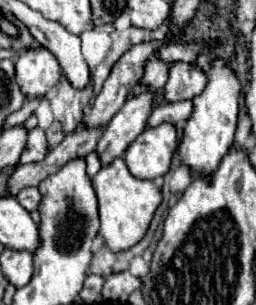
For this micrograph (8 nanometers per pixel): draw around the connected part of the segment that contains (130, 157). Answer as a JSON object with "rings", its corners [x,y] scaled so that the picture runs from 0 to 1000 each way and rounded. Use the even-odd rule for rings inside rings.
{"rings":[[[656,400],[625,407],[625,413],[586,413],[570,420],[500,485],[484,505],[484,525],[500,538],[500,557],[531,577],[531,584],[563,584],[563,590],[602,590],[609,577],[641,577],[664,551],[664,525],[672,505],[688,492],[688,420]]]}

